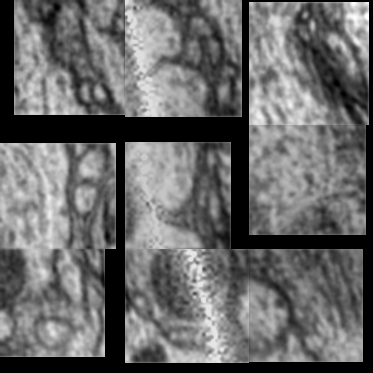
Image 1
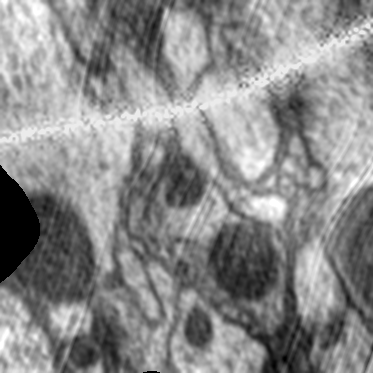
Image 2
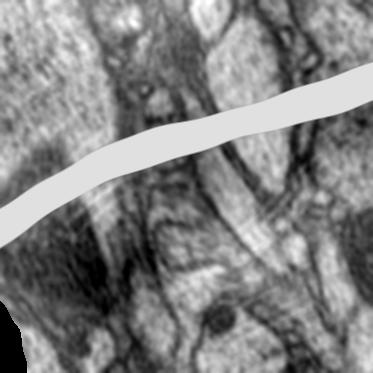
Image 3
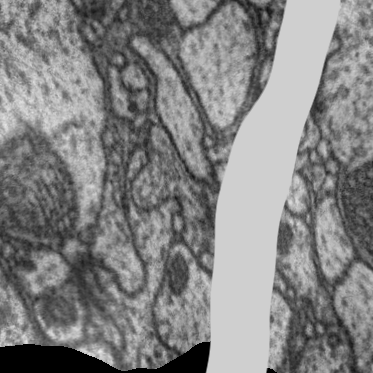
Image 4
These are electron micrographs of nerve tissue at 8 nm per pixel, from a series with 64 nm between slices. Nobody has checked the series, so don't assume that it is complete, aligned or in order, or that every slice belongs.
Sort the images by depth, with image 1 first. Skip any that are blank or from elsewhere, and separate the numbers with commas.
1, 2, 4, 3

